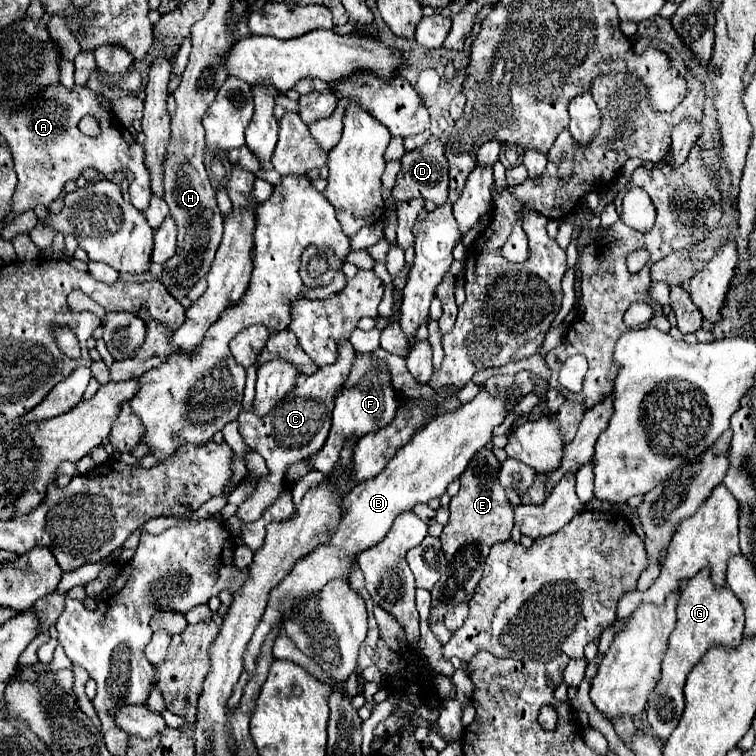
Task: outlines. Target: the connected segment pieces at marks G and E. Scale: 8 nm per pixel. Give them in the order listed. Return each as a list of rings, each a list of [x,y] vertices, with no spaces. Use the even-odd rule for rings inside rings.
[[[702,570],[694,578],[686,582],[680,592],[678,606],[676,606],[676,628],[668,638],[668,650],[662,658],[662,670],[654,692],[648,698],[646,720],[654,732],[654,736],[664,742],[678,726],[678,720],[684,710],[684,682],[688,672],[704,658],[710,648],[738,648],[742,642],[742,628],[744,628],[744,608],[740,600],[730,592],[730,588],[716,588],[710,580],[710,572]]]
[[[482,448],[470,460],[468,468],[460,476],[460,492],[450,500],[450,518],[442,530],[440,542],[444,556],[448,558],[446,576],[432,588],[432,616],[430,624],[444,618],[444,614],[462,600],[470,600],[474,588],[482,580],[482,566],[490,548],[496,542],[508,540],[514,526],[514,510],[506,496],[504,486],[498,482],[500,462],[490,448]]]

